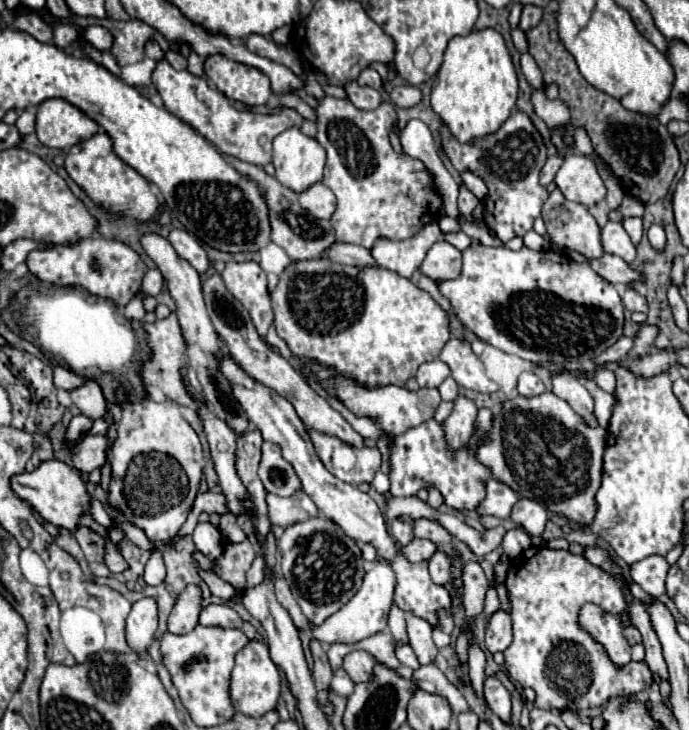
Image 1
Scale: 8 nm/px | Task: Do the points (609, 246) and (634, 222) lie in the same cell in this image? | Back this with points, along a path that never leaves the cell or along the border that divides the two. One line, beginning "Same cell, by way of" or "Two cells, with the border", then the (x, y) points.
Two cells, with the border (622, 222), (624, 229), (628, 232), (628, 235), (630, 235), (630, 239), (637, 246)

